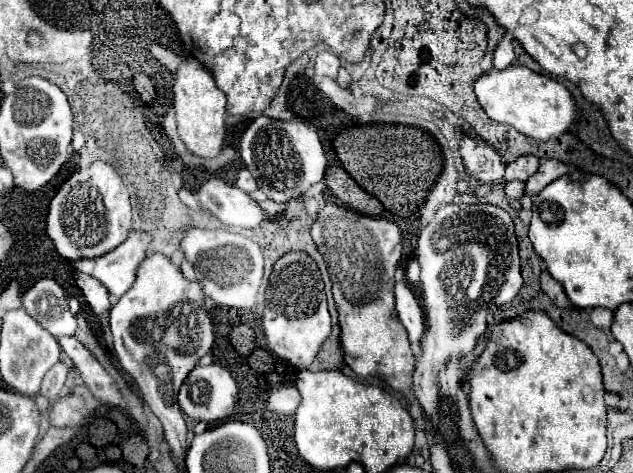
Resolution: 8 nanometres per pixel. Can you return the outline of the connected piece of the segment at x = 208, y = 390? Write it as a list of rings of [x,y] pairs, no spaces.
[[[198,365],[190,375],[188,379],[184,381],[180,393],[178,393],[178,403],[182,407],[182,411],[196,419],[196,421],[222,421],[226,417],[230,417],[234,413],[234,403],[236,403],[236,393],[238,393],[238,387],[236,387],[236,381],[232,379],[232,375],[220,367],[220,365],[208,365],[208,367],[202,367]]]

